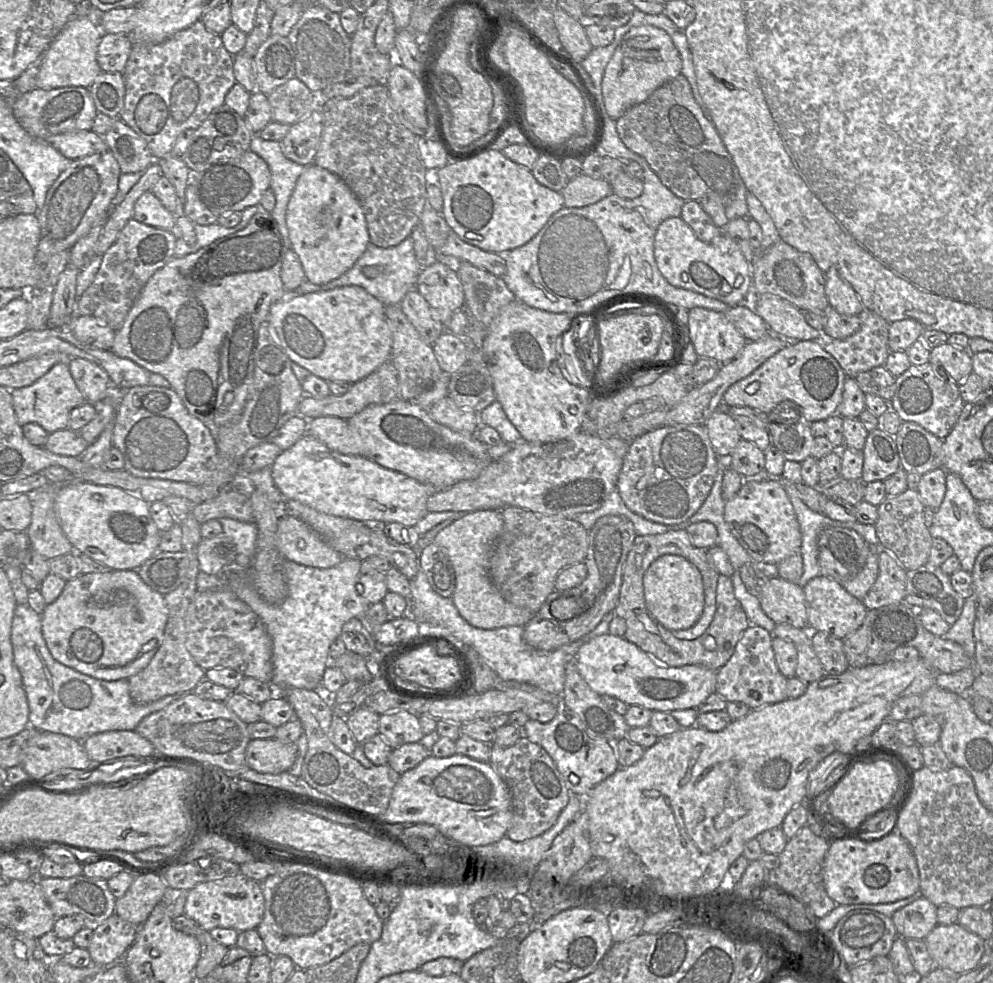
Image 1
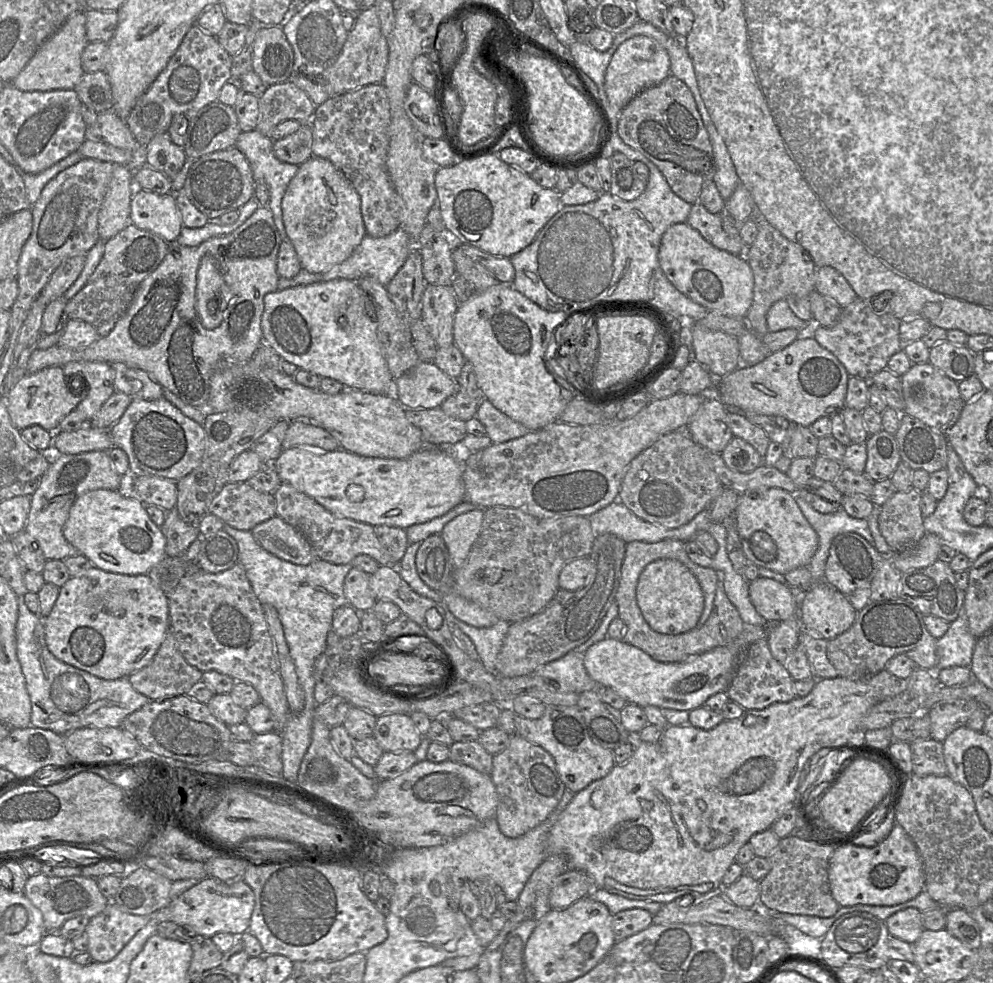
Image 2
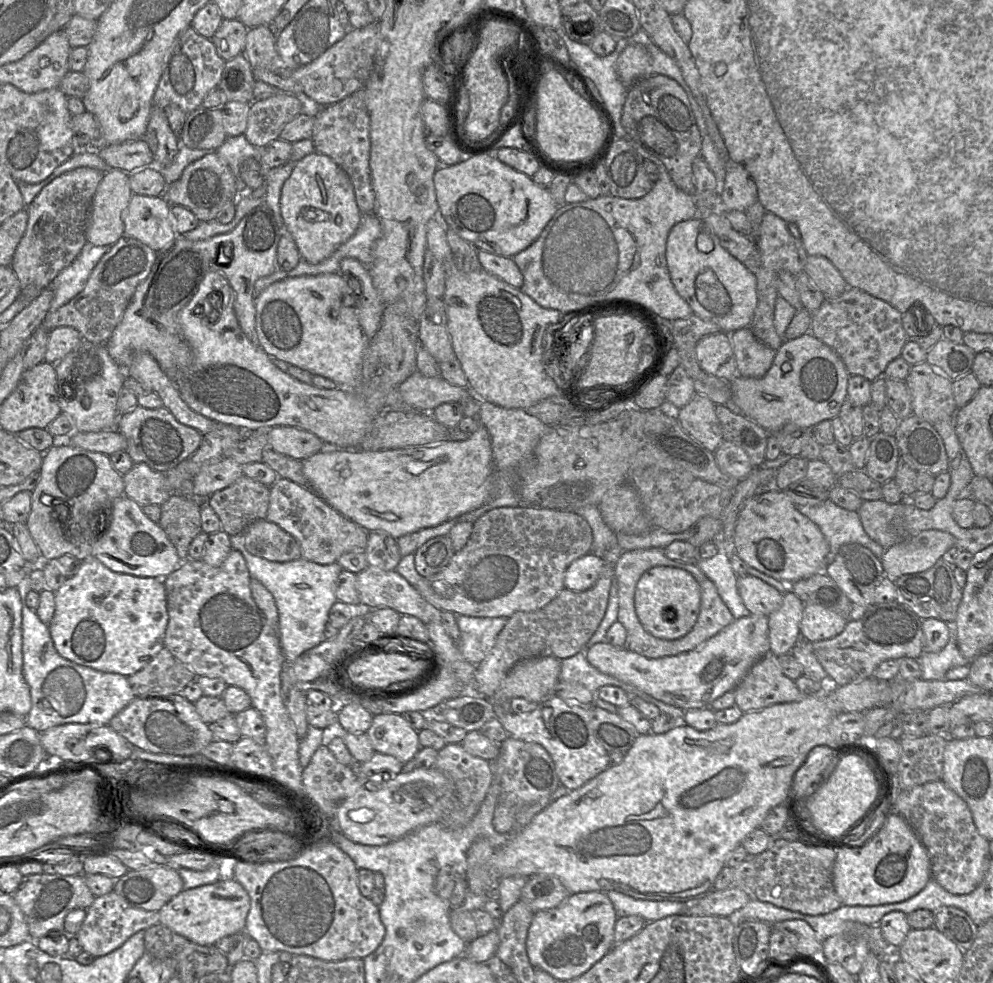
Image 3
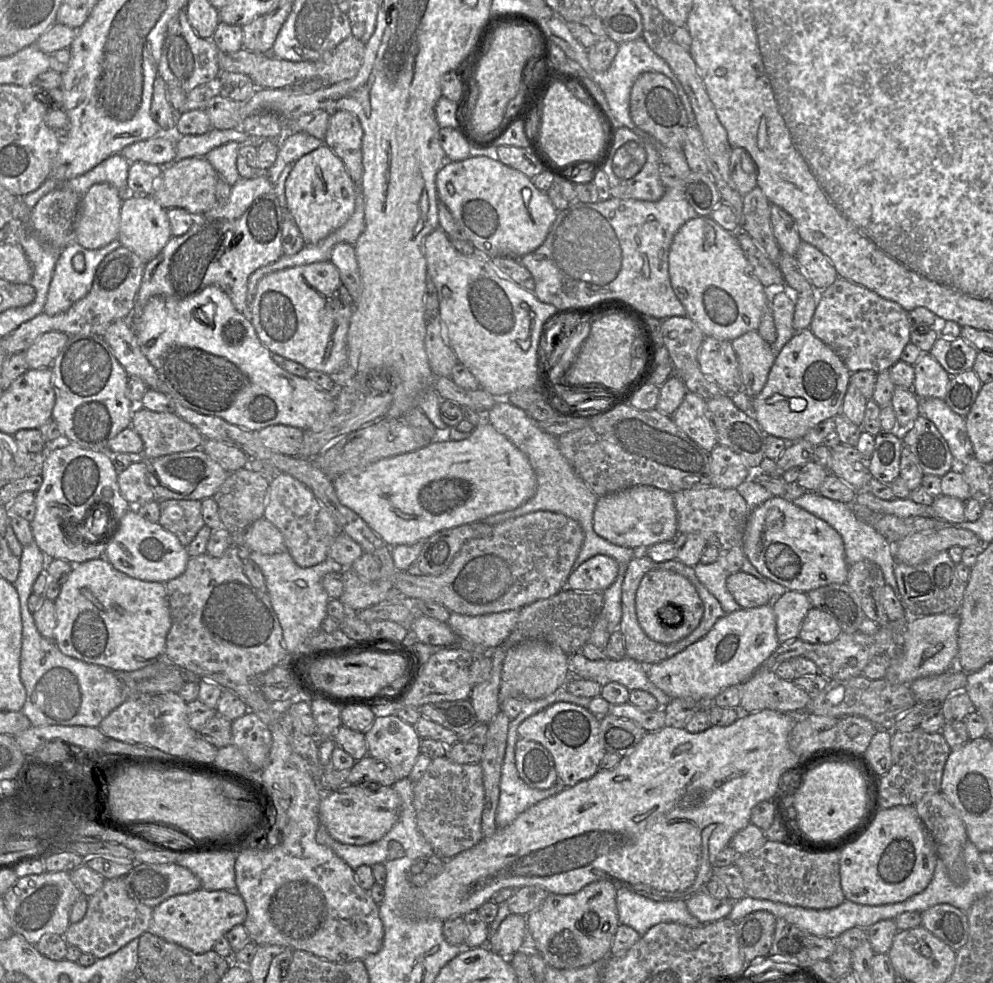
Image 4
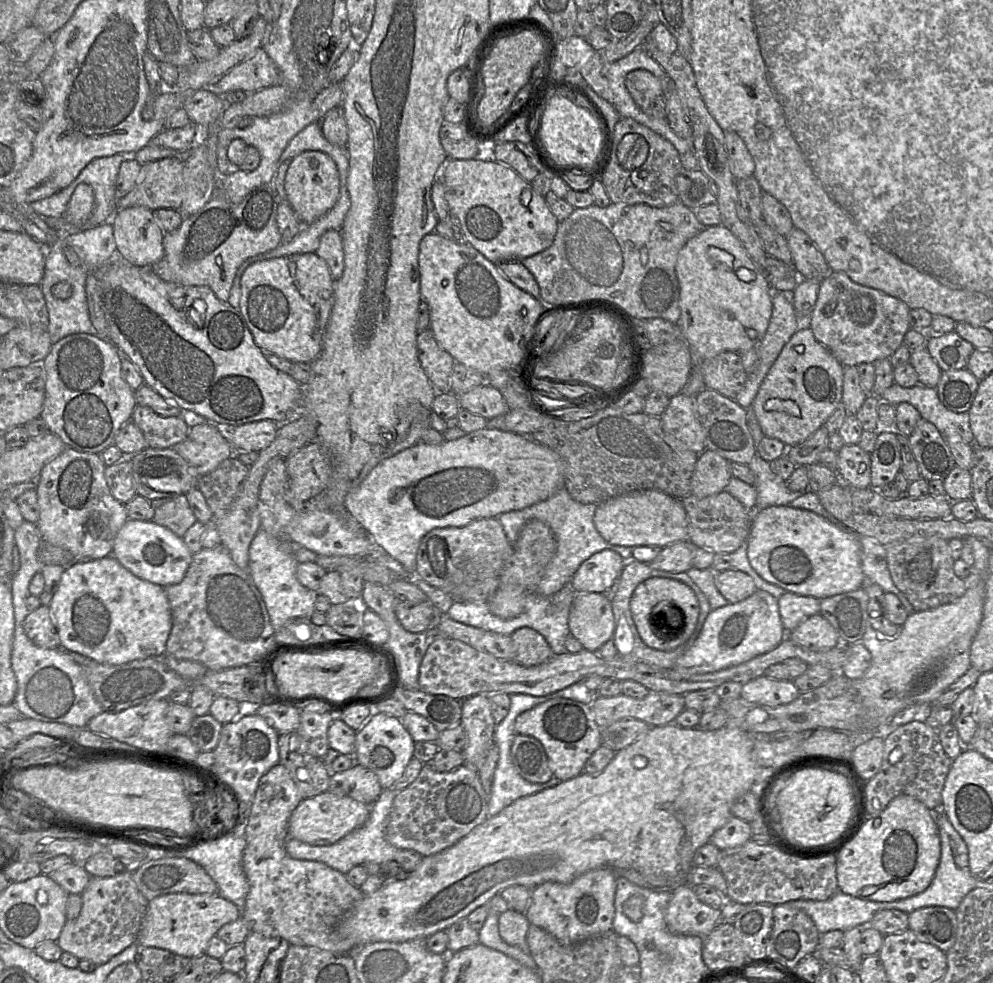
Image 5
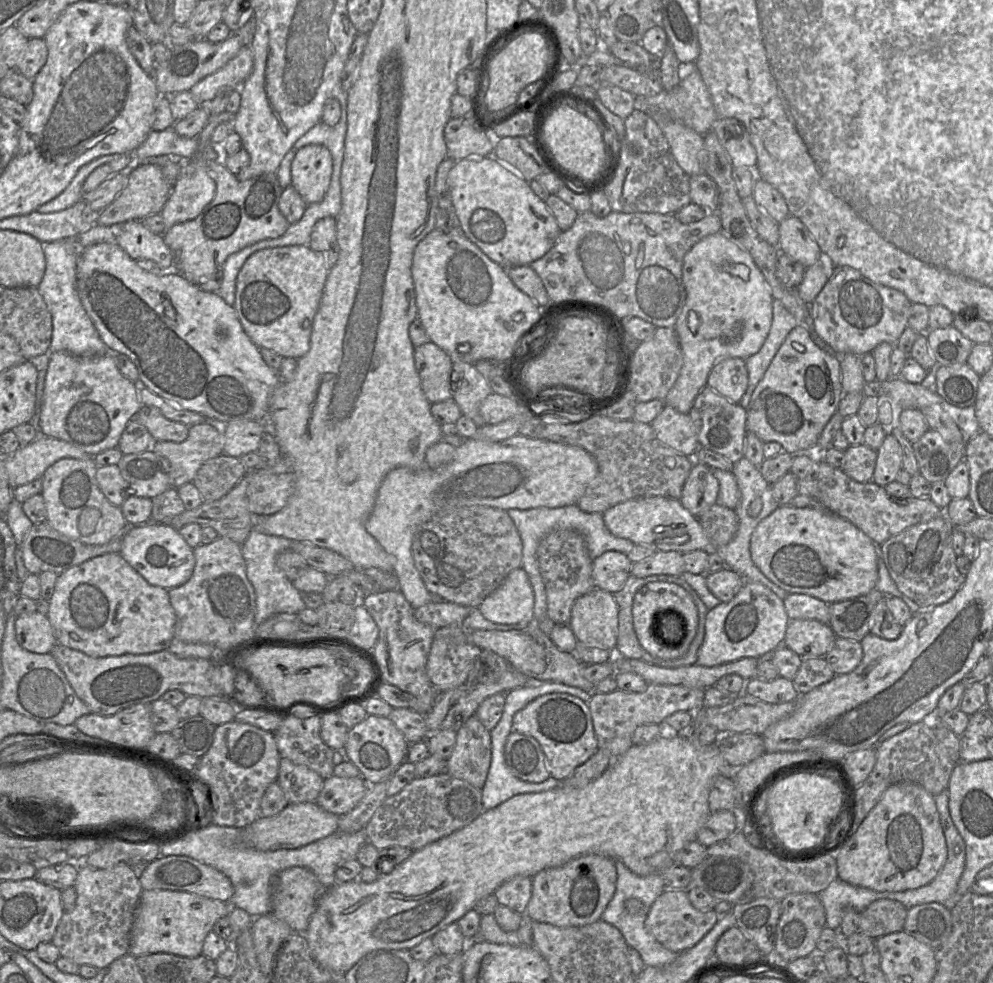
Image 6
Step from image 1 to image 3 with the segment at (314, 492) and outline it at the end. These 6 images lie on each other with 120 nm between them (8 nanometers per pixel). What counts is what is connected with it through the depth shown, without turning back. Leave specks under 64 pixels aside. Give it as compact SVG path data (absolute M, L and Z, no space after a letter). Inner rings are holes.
M479 425L465 441L450 438L428 446L362 451L335 450L318 452L302 460L310 489L338 513L371 531L384 531L397 539L423 528L437 526L483 505L492 494L494 471L491 440Z

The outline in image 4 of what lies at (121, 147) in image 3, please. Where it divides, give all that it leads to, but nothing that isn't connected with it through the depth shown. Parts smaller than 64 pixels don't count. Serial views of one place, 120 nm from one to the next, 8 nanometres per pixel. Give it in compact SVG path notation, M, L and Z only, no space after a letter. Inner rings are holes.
M156 135L126 146L121 154L129 163L145 162L165 167L175 160L177 135Z

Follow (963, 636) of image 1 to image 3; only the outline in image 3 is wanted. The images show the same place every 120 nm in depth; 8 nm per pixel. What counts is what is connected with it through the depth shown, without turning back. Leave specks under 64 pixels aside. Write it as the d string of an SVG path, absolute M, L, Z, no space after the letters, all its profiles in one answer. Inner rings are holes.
M951 626L951 638L947 645L939 652L923 652L923 654L917 659L918 664L921 669L921 679L922 680L943 680L945 674L951 668L957 666L969 665L970 661L967 660L960 652L959 647L956 642L955 633L952 633Z

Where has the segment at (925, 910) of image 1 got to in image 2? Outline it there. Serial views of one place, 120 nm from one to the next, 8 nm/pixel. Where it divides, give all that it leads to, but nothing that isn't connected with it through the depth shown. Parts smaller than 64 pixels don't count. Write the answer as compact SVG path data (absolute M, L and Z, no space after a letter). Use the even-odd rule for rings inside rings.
M913 907L894 913L885 924L891 936L909 944L913 944L924 931L922 912Z

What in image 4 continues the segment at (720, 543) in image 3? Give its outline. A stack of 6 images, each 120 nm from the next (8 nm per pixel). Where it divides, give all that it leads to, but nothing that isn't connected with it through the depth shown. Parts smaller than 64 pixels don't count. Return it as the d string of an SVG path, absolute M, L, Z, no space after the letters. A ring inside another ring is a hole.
M719 551L719 557L715 562L710 564L698 562L693 568L700 582L719 601L726 614L741 609L726 586L729 572L723 552Z

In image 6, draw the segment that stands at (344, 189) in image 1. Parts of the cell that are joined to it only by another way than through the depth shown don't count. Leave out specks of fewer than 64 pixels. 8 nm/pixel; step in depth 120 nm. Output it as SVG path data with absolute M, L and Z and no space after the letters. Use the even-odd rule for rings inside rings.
M309 144L296 151L291 165L291 186L307 204L323 200L332 178L333 157L322 144Z

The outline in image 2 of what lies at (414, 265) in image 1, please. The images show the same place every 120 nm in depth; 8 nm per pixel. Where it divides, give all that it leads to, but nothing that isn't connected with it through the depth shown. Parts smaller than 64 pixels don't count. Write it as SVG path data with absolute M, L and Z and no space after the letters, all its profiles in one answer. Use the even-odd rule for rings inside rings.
M399 227L391 234L380 238L374 238L370 235L366 235L362 242L345 261L334 266L329 271L322 273L310 273L305 269L301 269L299 273L291 279L280 277L278 280L278 289L282 290L301 285L328 282L335 279L348 279L357 281L363 277L372 277L383 286L387 286L388 283L402 268L411 251L412 240L401 227Z

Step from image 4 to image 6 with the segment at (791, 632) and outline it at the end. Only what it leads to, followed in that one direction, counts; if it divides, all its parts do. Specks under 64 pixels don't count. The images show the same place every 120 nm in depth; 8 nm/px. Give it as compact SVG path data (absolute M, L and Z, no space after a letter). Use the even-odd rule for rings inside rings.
M789 594L783 601L790 620L817 620L829 625L830 605L826 602L806 594Z

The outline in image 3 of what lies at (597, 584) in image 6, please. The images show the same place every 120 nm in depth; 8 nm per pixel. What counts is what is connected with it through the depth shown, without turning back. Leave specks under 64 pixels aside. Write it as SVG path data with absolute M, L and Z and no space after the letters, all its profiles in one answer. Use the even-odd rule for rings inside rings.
M588 553L574 560L564 576L564 588L575 592L590 589L603 574L604 558Z

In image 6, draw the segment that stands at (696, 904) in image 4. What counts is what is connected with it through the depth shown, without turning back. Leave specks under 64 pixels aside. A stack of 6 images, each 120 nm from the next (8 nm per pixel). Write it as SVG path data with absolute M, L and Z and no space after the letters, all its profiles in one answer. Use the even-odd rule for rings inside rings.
M665 889L651 905L645 928L665 948L681 953L694 947L717 923L720 916L710 910L702 912L690 902L686 890Z

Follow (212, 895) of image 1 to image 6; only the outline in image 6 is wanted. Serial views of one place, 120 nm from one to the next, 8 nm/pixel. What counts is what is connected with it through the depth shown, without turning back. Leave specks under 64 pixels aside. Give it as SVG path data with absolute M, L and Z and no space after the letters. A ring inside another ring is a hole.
M143 890L136 909L130 933L129 954L134 957L155 953L170 953L178 956L195 958L202 954L203 943L215 923L231 910L230 903L210 899L185 891Z

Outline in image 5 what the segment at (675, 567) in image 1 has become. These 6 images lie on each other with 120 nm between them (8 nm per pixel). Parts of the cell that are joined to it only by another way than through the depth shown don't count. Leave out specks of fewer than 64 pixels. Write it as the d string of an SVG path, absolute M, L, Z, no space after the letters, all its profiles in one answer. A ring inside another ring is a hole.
M651 577L636 587L630 600L633 621L643 642L654 649L671 651L693 634L699 617L699 603L685 583L666 577Z

